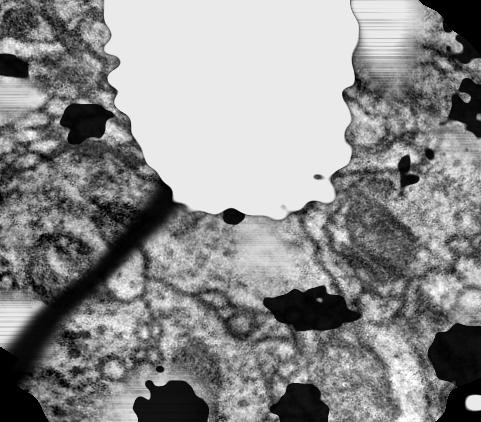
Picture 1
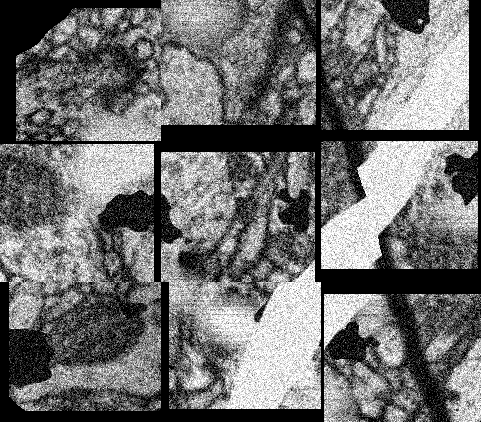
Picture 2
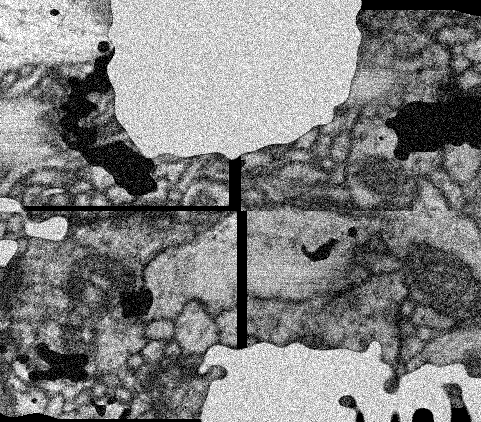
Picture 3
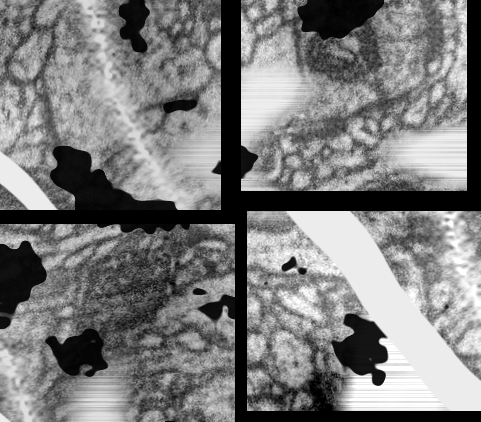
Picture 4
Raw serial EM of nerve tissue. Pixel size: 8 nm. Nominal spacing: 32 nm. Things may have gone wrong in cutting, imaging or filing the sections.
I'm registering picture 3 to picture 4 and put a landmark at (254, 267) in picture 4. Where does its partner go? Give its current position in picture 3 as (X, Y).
(461, 220)

